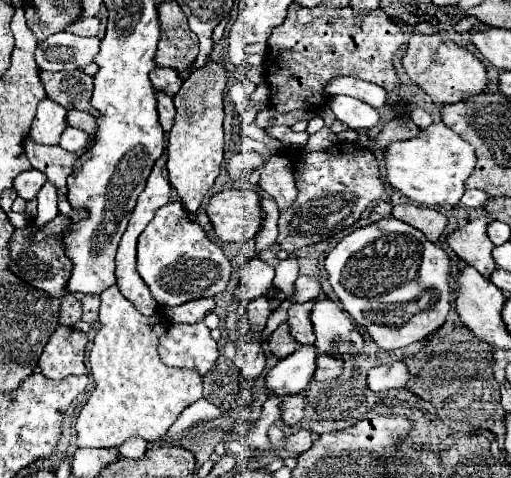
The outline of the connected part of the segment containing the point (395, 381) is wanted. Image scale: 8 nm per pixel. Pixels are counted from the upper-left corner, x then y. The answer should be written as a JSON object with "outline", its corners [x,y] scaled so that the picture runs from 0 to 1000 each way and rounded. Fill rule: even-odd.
{"outline":[[[779,755],[767,764],[744,764],[744,768],[724,772],[720,810],[728,818],[759,818],[759,814],[795,810],[798,793],[802,793],[802,780],[798,780],[795,759]]]}

